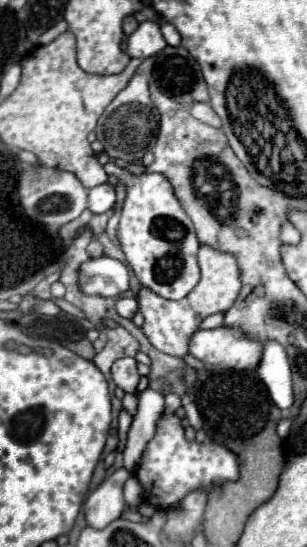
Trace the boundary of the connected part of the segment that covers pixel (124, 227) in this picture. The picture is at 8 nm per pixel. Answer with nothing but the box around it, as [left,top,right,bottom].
[105,161,199,299]

